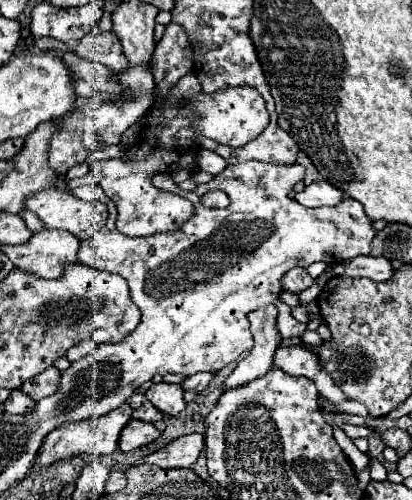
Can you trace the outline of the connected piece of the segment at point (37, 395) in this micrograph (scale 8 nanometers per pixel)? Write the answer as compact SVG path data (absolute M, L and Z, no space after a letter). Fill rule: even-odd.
M51 366L51 368L47 368L45 372L37 374L35 378L29 378L27 382L23 382L21 390L23 390L23 394L27 394L27 396L31 396L35 402L39 402L41 398L51 396L51 394L57 392L57 388L59 388L59 378L61 378L61 372L59 372L55 366Z

